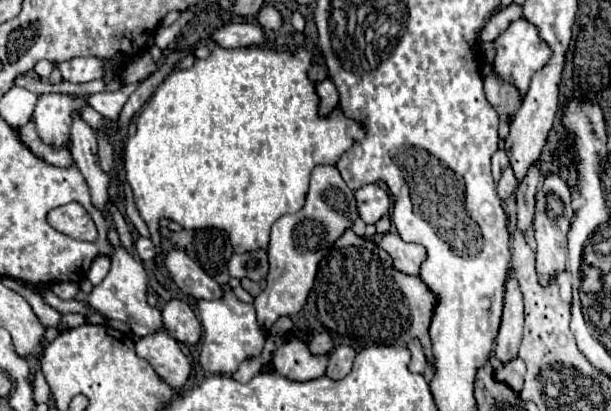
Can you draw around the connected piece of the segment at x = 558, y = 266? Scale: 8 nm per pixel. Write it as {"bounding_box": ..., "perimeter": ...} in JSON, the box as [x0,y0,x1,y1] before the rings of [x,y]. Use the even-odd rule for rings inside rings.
{"bounding_box":[535,173,573,285],"perimeter":[[[547,173],[541,187],[537,189],[537,205],[535,205],[535,241],[537,241],[537,271],[539,279],[545,285],[551,275],[557,275],[559,271],[567,269],[567,231],[573,219],[573,207],[571,207],[571,193],[565,185],[565,181],[555,175]]]}

